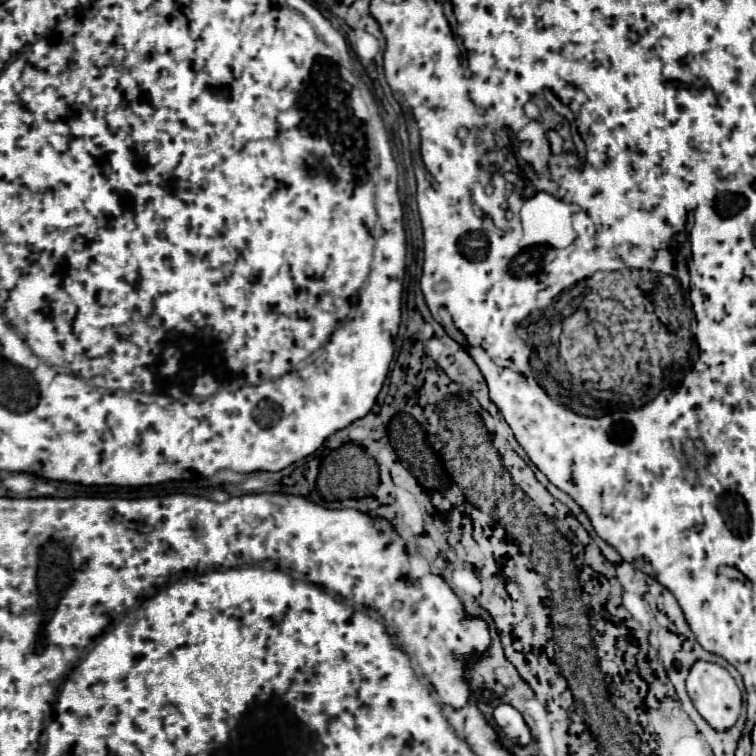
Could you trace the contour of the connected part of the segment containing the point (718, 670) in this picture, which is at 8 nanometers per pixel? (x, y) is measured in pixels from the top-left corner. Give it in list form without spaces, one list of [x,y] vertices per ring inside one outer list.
[[[695,661],[695,665],[689,671],[687,677],[687,693],[695,705],[695,709],[701,713],[701,717],[717,731],[725,731],[735,725],[739,711],[741,711],[741,691],[735,683],[735,679],[729,675],[727,669],[723,669],[717,663],[707,661]]]

